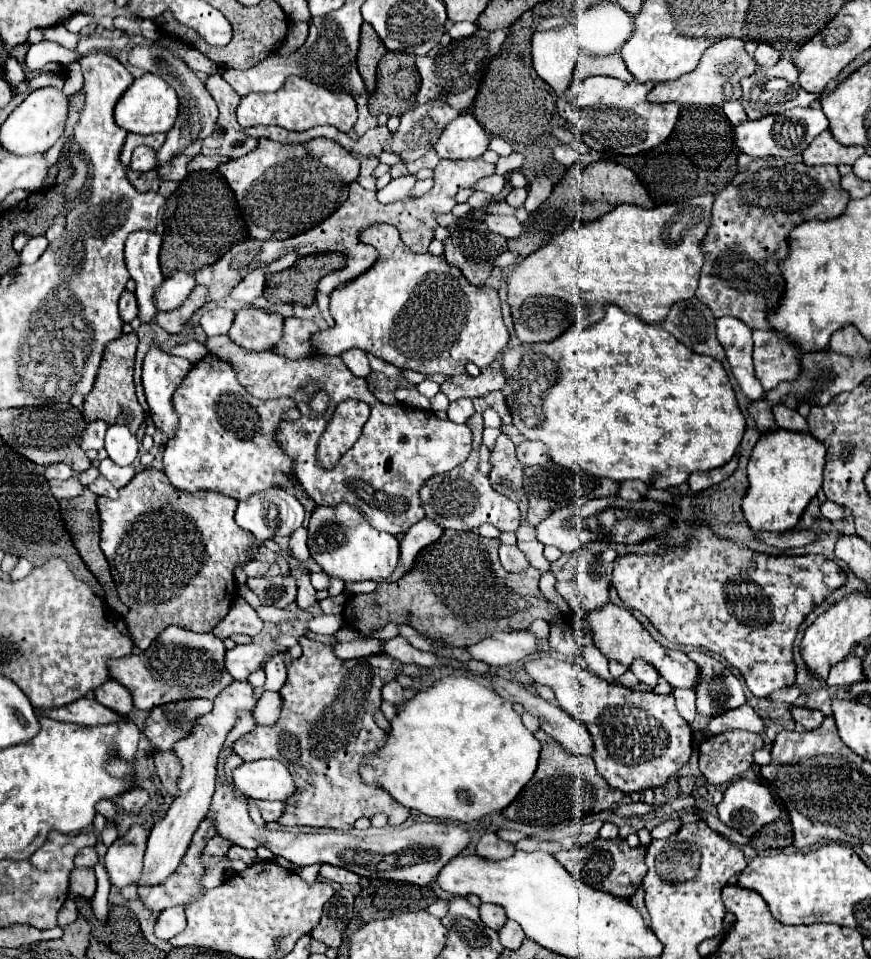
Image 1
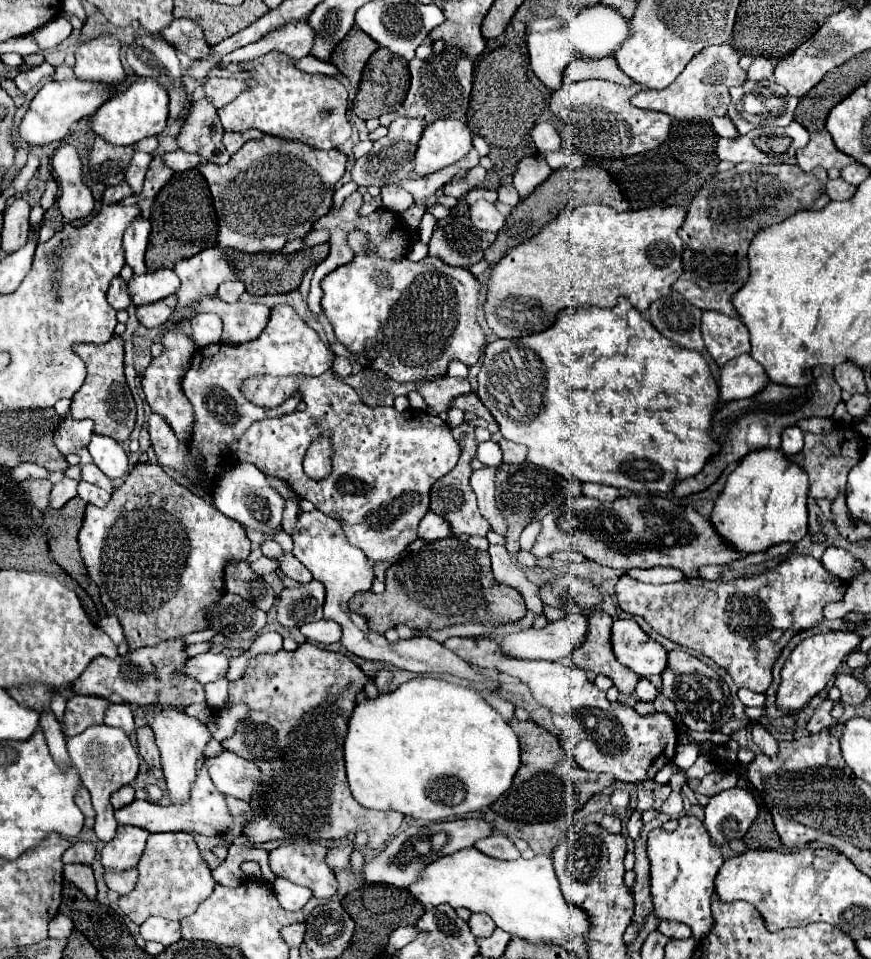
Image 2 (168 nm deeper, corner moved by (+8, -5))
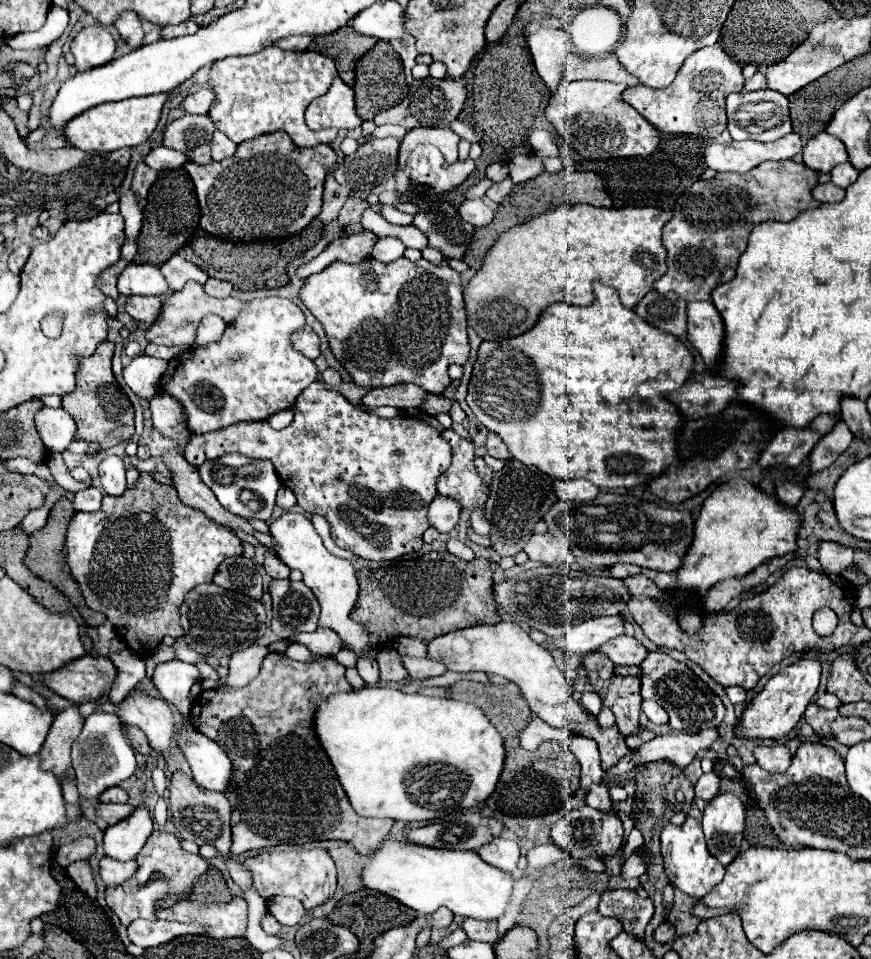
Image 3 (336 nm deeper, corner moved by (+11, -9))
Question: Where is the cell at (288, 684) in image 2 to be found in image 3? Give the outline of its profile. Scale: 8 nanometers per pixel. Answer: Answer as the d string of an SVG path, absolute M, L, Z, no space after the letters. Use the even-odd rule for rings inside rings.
M268 653L258 677L246 687L218 687L202 691L190 711L192 725L216 741L232 761L232 779L224 793L232 803L232 855L240 855L250 849L262 849L272 845L300 845L308 841L342 839L356 847L364 857L372 855L388 837L392 819L366 819L352 809L332 763L328 761L320 741L314 733L314 711L332 693L350 691L350 683L344 677L344 667L334 659L322 659L316 663L292 661L282 653Z

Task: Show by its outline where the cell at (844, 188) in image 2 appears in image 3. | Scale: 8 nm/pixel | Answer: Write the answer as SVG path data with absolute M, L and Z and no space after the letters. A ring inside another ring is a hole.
M824 183L824 185L816 185L812 189L812 197L820 203L836 203L836 201L842 201L844 199L844 189L832 185L832 183Z

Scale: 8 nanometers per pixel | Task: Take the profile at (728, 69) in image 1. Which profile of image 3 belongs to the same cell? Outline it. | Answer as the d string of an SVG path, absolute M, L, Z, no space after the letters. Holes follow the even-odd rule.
M704 47L694 51L680 67L676 79L664 89L650 89L646 85L628 87L622 99L632 105L646 121L650 121L662 135L694 135L714 141L726 129L724 99L732 91L742 91L742 67L732 61L722 47Z

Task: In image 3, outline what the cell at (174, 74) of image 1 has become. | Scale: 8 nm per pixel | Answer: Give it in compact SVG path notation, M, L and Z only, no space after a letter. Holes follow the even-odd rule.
M124 13L120 15L120 19L116 19L114 27L118 29L120 37L132 47L132 49L138 49L144 41L144 31L142 31L142 23L140 23L140 17L138 15L132 15L132 13Z

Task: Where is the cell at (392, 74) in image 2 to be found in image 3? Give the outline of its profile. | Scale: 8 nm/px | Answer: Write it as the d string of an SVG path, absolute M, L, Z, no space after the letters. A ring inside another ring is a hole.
M378 41L376 47L372 47L372 51L368 51L358 63L356 63L356 83L354 83L354 93L356 97L362 97L362 101L358 101L358 117L360 119L374 119L376 113L390 109L398 103L402 103L402 99L406 97L406 79L404 79L404 69L402 69L402 61L398 57L398 53L392 49L390 43Z

